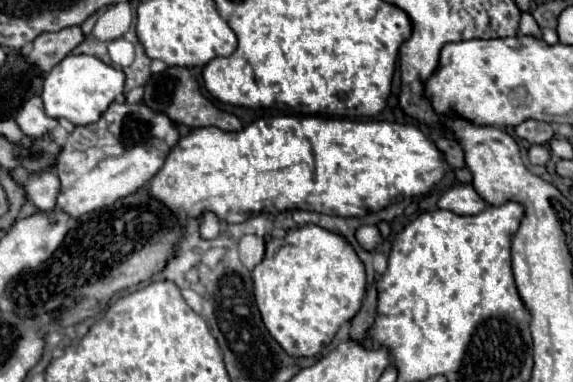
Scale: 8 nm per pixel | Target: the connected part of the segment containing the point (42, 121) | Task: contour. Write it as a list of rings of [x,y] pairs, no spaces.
[[[33,96],[29,98],[23,108],[19,110],[17,114],[17,124],[19,128],[23,130],[23,134],[31,136],[31,138],[39,138],[47,132],[51,132],[55,126],[57,126],[57,120],[55,118],[49,118],[43,110],[43,102],[39,96]]]

